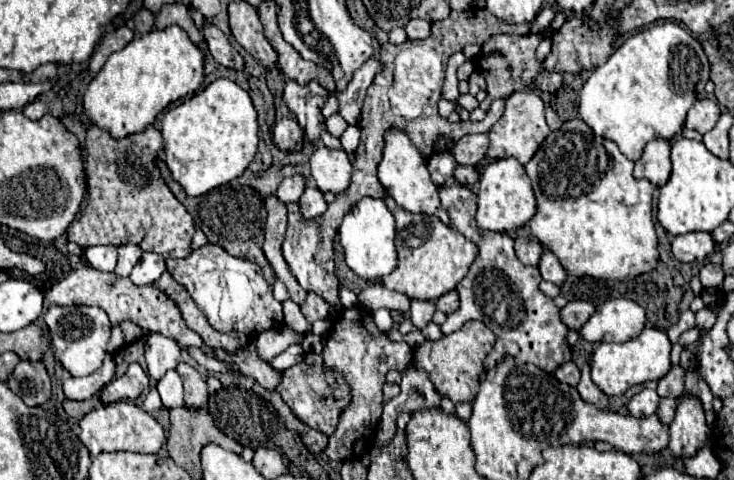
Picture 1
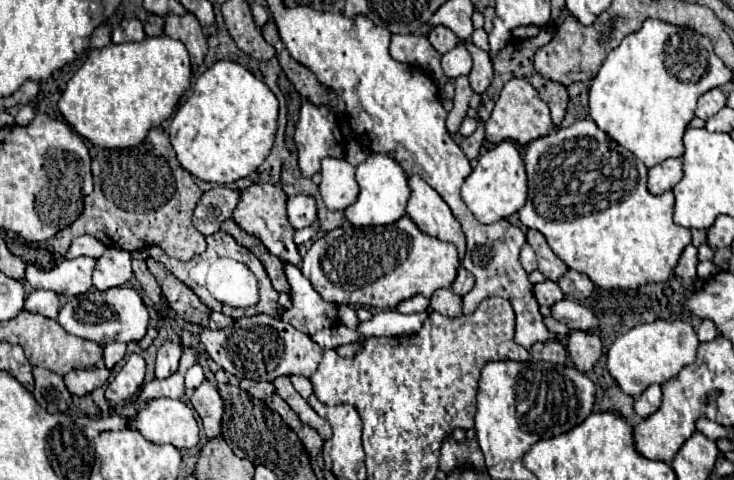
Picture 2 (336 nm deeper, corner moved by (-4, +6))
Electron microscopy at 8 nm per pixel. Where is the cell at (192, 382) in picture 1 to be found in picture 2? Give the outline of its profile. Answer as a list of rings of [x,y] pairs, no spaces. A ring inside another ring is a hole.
[[[205,379],[191,395],[191,405],[201,417],[203,429],[207,439],[211,439],[215,433],[221,431],[221,417],[223,417],[223,401],[217,393],[217,389]]]

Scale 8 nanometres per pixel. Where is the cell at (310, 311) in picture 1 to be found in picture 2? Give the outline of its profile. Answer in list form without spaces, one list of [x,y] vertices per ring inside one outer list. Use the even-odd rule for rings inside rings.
[[[409,215],[385,227],[353,227],[353,225],[337,227],[327,235],[323,235],[321,239],[317,239],[305,253],[305,277],[311,281],[315,291],[325,301],[367,305],[367,307],[381,307],[381,309],[385,307],[395,309],[399,301],[413,297],[417,293],[431,297],[437,289],[451,287],[451,283],[457,277],[457,269],[459,269],[459,255],[455,245],[425,235],[411,221]]]

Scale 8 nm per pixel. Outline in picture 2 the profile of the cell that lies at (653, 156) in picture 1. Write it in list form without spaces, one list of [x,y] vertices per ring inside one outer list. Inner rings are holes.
[[[665,159],[663,163],[649,169],[649,191],[653,195],[661,195],[671,191],[683,177],[681,159]]]

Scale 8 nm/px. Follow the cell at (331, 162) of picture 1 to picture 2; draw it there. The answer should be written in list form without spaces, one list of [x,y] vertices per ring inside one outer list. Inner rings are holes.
[[[325,157],[321,161],[319,191],[329,211],[343,211],[359,195],[359,185],[355,181],[355,167],[345,159]]]

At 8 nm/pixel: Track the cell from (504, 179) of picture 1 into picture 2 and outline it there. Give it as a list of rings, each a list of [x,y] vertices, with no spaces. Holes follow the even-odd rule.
[[[503,141],[493,149],[489,149],[483,157],[479,157],[475,169],[461,187],[461,197],[475,215],[475,219],[481,223],[497,223],[517,213],[527,199],[527,175],[525,175],[523,157],[517,151],[515,143]]]

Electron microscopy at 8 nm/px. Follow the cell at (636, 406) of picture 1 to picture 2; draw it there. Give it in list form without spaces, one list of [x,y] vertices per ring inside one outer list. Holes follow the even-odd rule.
[[[649,385],[645,389],[645,393],[637,399],[635,403],[635,413],[639,417],[649,417],[651,413],[655,413],[661,405],[661,387],[659,385]]]

